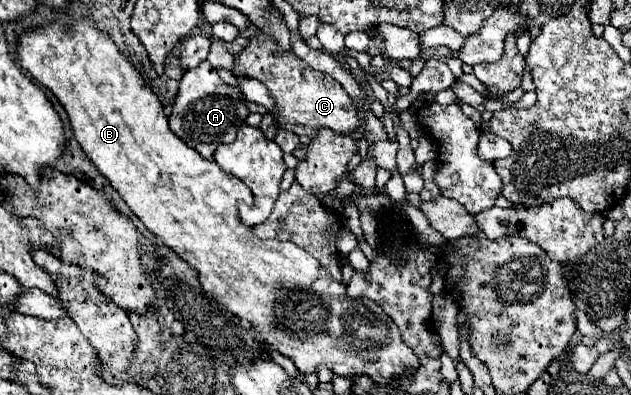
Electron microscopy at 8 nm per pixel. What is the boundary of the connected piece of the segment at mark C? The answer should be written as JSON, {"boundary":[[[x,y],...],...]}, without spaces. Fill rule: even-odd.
{"boundary":[[[266,34],[254,36],[250,44],[236,56],[234,72],[258,78],[270,90],[280,108],[280,112],[276,114],[278,126],[296,132],[298,136],[314,138],[320,128],[330,128],[336,134],[350,134],[362,124],[360,110],[354,106],[342,84],[338,84],[332,76],[310,68],[296,54],[282,52]]]}

